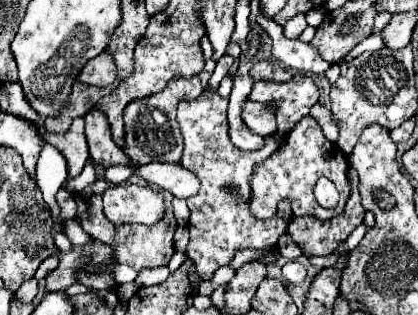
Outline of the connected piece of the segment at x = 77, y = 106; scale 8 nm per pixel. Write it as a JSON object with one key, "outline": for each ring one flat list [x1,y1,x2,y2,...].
{"outline":[[75,83,73,87,73,93,69,97,69,107,55,119,45,119,45,127,49,131,67,131,71,121,75,117,83,117,85,113,89,113,89,109,101,99,105,97,107,93,111,93,111,85,109,87,93,87,93,85,87,85,87,83]]}

